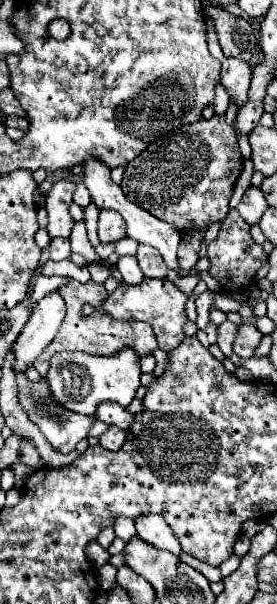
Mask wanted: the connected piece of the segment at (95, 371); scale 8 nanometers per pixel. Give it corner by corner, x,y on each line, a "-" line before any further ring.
121,348
113,356
89,356
81,352
59,352
51,358
51,370
47,372
49,388
65,408
73,412
87,414
95,412
95,404
99,402
117,402
123,408
135,398
135,390
139,388
139,356
133,348

